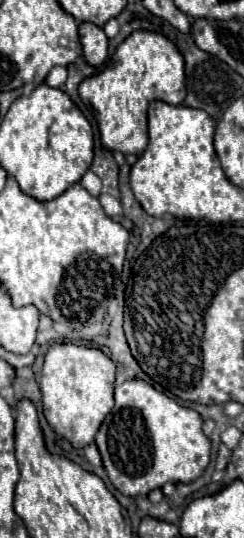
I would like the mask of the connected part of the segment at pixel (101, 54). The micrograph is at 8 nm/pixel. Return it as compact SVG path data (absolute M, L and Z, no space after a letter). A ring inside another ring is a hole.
M79 24L79 38L83 46L83 56L89 66L103 66L107 58L107 36L105 32L95 24Z

